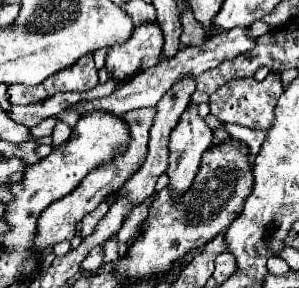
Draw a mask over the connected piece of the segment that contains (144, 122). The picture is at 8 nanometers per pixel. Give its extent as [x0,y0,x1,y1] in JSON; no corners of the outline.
[34,108,156,252]

